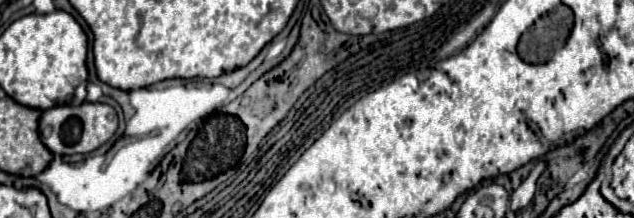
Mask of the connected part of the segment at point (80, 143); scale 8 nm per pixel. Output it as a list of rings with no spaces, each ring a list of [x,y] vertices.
[[[81,103],[81,105],[61,105],[41,113],[39,117],[39,137],[43,145],[55,155],[75,155],[91,153],[105,145],[117,131],[117,113],[111,105],[103,103]]]

